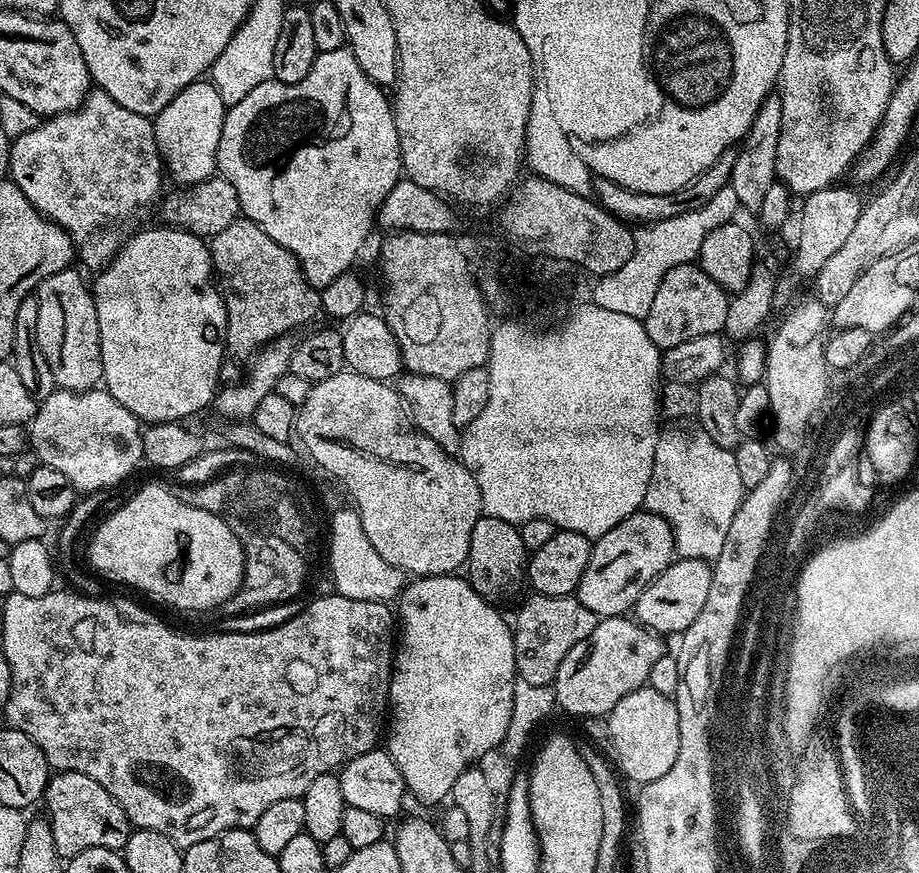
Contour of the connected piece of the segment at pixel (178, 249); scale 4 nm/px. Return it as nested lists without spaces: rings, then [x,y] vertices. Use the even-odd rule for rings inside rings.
[[[163,226],[164,228],[144,228],[141,232],[133,234],[129,240],[125,239],[120,245],[120,251],[106,267],[99,269],[100,276],[90,284],[92,301],[98,314],[98,334],[100,335],[100,353],[102,354],[102,370],[104,378],[103,387],[116,401],[130,414],[134,414],[137,420],[145,425],[149,424],[174,424],[187,421],[187,416],[200,412],[204,407],[215,401],[220,380],[220,367],[226,361],[226,330],[228,329],[228,315],[224,309],[224,298],[217,281],[214,279],[212,266],[212,254],[209,245],[201,237],[195,236],[192,232],[185,232],[183,228],[175,226]]]

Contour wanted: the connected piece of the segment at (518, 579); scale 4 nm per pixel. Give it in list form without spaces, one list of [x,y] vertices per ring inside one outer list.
[[[481,515],[471,531],[466,578],[484,600],[495,604],[514,595],[527,579],[530,553],[523,545],[519,527],[500,518]]]

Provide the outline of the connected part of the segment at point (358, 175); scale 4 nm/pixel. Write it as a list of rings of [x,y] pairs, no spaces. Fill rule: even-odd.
[[[345,46],[338,50],[319,53],[310,74],[306,74],[302,82],[284,84],[275,78],[267,80],[262,82],[262,86],[254,86],[254,90],[250,90],[250,94],[246,94],[242,102],[231,105],[225,111],[222,138],[218,138],[216,172],[223,176],[226,182],[230,182],[230,186],[234,186],[234,194],[238,194],[243,219],[255,222],[259,228],[266,230],[266,234],[270,234],[270,238],[274,238],[274,242],[278,242],[278,246],[286,246],[290,254],[297,256],[306,282],[310,282],[317,290],[330,286],[334,278],[338,278],[353,267],[356,255],[363,250],[368,235],[371,234],[372,228],[374,229],[376,211],[384,203],[386,194],[390,194],[390,190],[394,190],[394,186],[402,179],[396,117],[393,105],[389,97],[388,100],[384,97],[384,92],[385,89],[381,85],[366,78],[362,66],[358,66],[358,58],[354,58],[352,49]]]

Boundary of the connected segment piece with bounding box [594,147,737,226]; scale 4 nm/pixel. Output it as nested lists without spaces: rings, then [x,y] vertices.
[[[735,147],[726,149],[706,172],[697,177],[695,183],[690,183],[682,190],[670,194],[642,194],[634,190],[626,190],[626,186],[618,186],[618,182],[602,179],[595,181],[594,192],[600,205],[619,220],[625,222],[637,220],[635,222],[637,225],[647,226],[654,223],[655,220],[674,218],[678,214],[686,214],[690,210],[698,210],[702,206],[706,206],[706,202],[710,202],[710,198],[714,198],[714,194],[718,194],[718,190],[729,187],[736,153]]]

